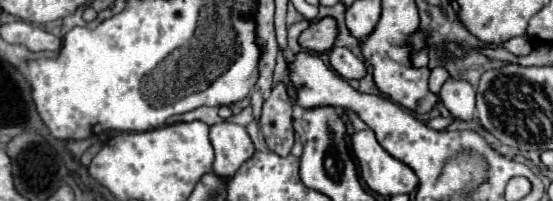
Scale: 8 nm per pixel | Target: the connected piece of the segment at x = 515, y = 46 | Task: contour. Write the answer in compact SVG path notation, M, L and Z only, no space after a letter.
M516 36L516 38L502 42L502 48L512 52L514 56L526 56L526 54L532 52L532 42L526 36Z

